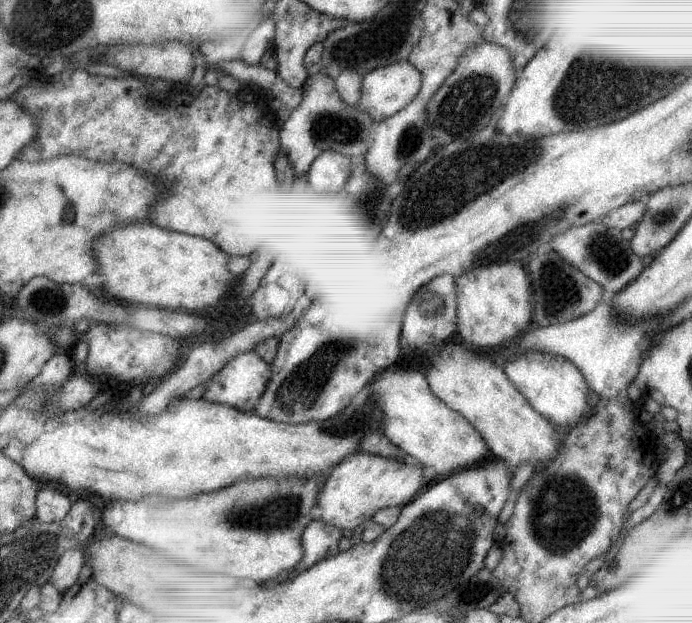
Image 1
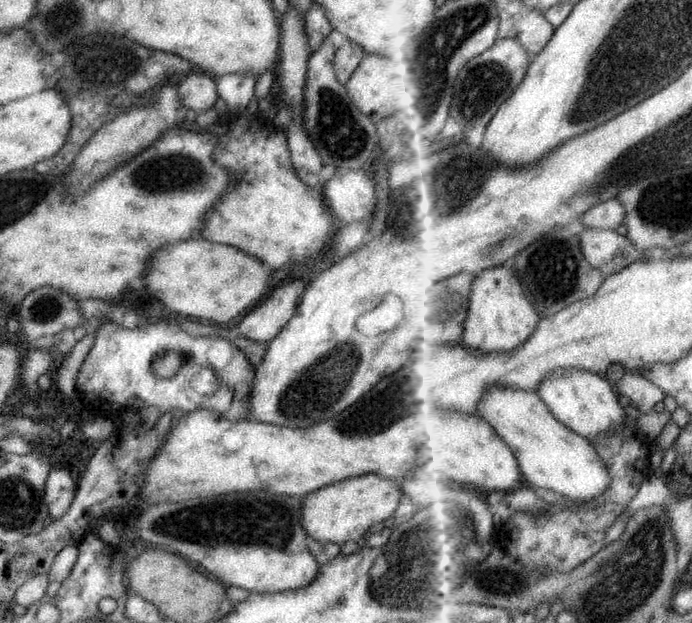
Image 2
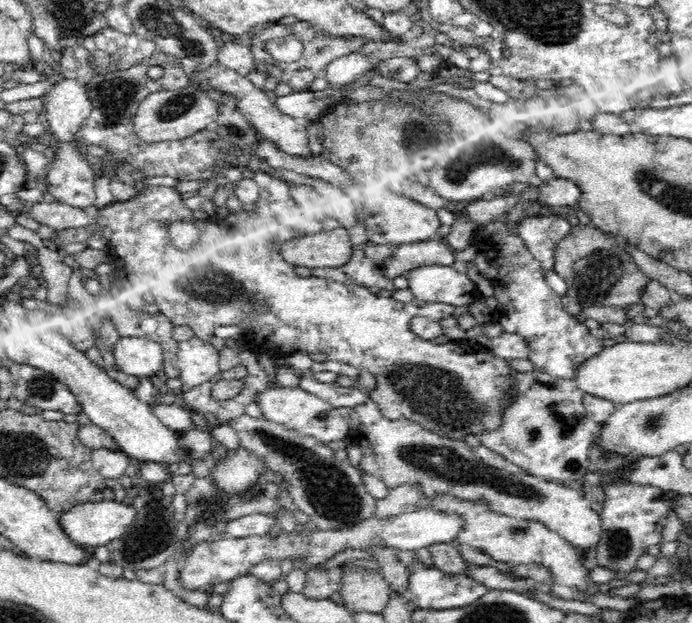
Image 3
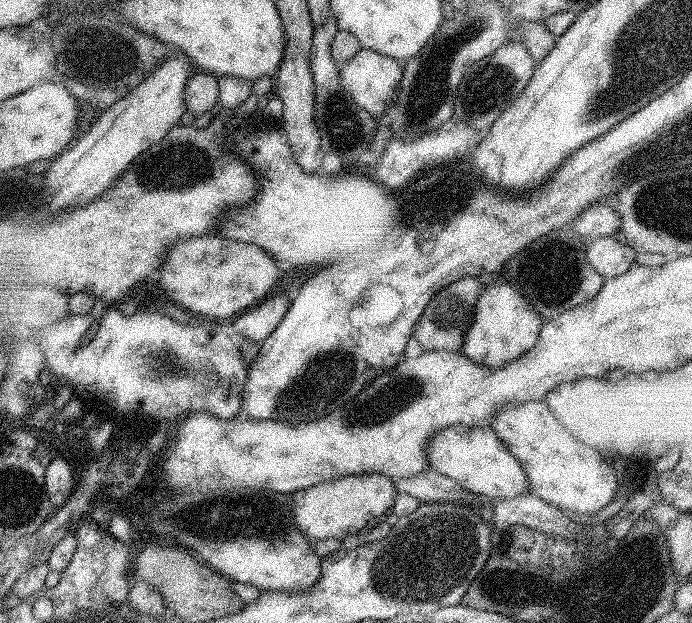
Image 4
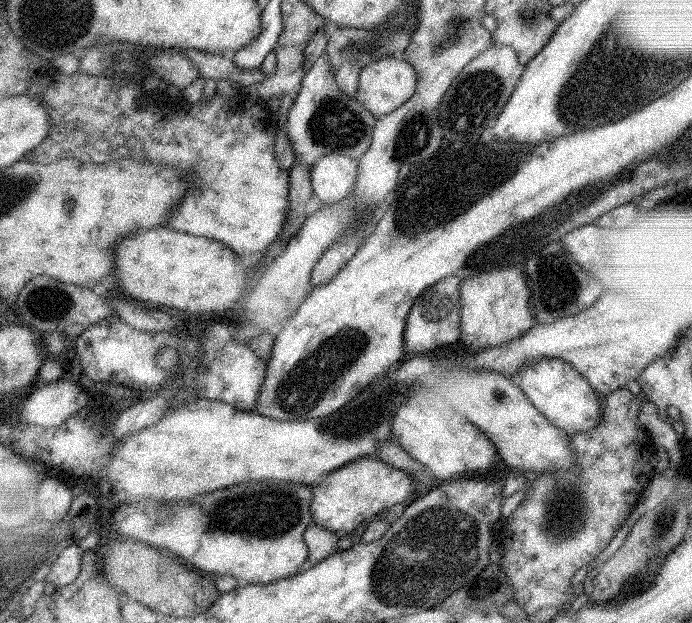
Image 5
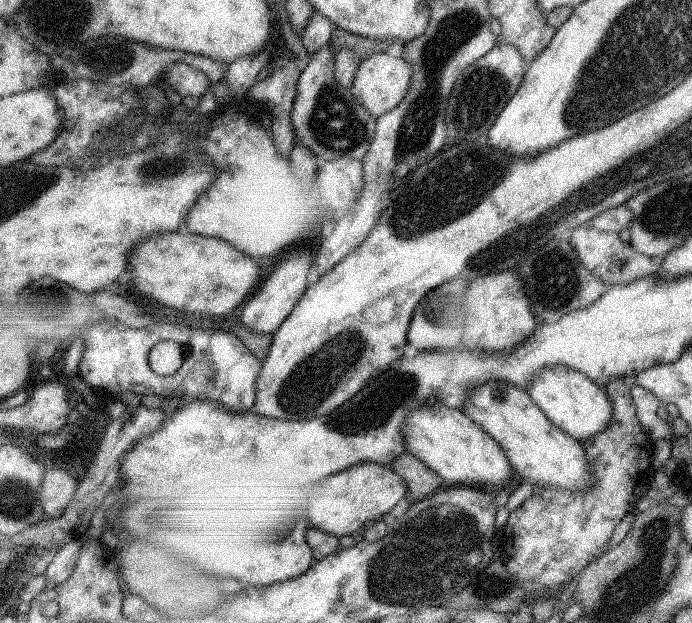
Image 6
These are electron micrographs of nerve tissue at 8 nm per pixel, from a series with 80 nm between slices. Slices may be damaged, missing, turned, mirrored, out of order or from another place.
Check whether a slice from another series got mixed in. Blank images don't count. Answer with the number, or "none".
3

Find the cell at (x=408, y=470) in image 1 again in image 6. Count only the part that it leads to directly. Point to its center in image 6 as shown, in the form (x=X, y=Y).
(x=338, y=506)

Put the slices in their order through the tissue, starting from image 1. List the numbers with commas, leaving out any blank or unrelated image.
1, 5, 6, 2, 4

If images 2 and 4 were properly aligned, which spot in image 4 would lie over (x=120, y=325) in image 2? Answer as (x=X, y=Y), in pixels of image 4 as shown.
(x=119, y=319)

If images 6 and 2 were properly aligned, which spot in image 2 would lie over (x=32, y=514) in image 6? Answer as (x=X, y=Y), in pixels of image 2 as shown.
(x=33, y=520)

